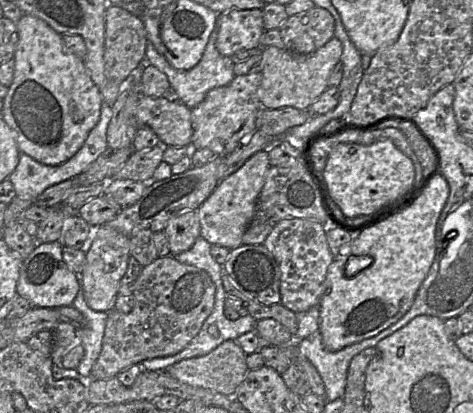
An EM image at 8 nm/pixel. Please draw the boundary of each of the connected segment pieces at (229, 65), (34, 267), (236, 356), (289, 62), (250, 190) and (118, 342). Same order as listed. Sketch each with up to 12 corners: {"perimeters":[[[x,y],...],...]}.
{"perimeters":[[[218,20],[201,60],[177,70],[147,43],[146,59],[167,75],[173,97],[190,109],[235,77],[216,48]],[[61,241],[38,243],[16,291],[33,307],[71,306],[80,276]],[[227,340],[167,372],[182,383],[233,397],[247,355]],[[335,36],[310,54],[262,51],[261,107],[308,110],[340,61]],[[268,152],[251,156],[197,209],[200,237],[241,246]],[[144,267],[109,312],[92,379],[186,348],[213,311],[205,270]]]}

